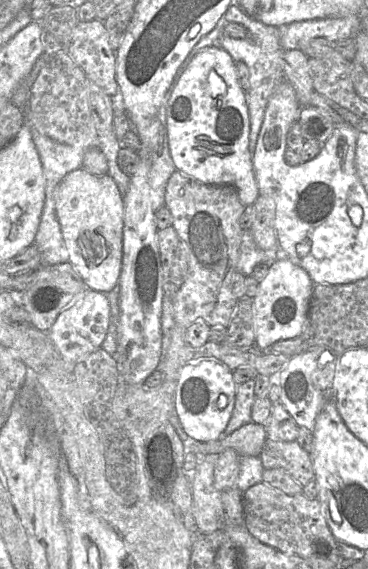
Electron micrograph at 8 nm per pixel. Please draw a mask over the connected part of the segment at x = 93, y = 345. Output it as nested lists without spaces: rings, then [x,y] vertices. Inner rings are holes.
[[[88,289],[62,310],[51,328],[45,332],[64,360],[76,364],[102,348],[110,323],[111,308],[107,295]]]

